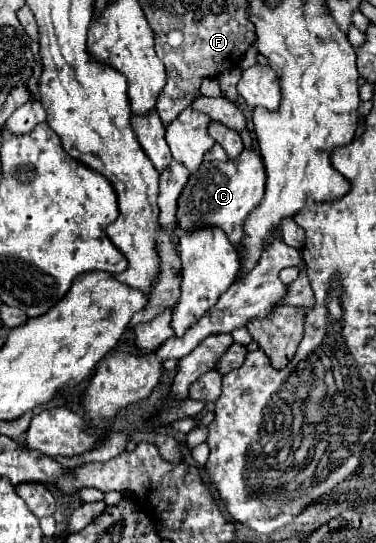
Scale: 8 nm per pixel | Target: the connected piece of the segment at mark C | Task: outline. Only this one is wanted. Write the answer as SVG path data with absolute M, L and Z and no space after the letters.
M243 148L241 156L227 160L227 162L205 162L197 174L189 178L185 184L181 198L179 198L179 228L193 230L193 228L207 228L219 226L231 244L239 244L243 238L243 224L245 218L253 212L255 206L261 204L265 196L265 166L261 162L259 152L251 148Z

